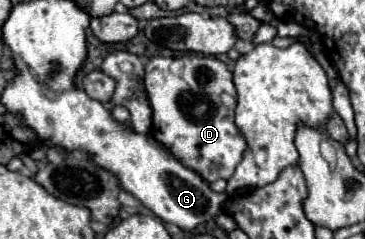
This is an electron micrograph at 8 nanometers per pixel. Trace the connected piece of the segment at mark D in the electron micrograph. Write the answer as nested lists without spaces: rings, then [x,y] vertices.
[[[207,55],[153,57],[145,65],[143,85],[153,111],[149,135],[163,143],[185,167],[205,177],[205,181],[229,179],[247,149],[247,141],[233,123],[235,111],[221,103],[221,93],[235,95],[229,67]]]

